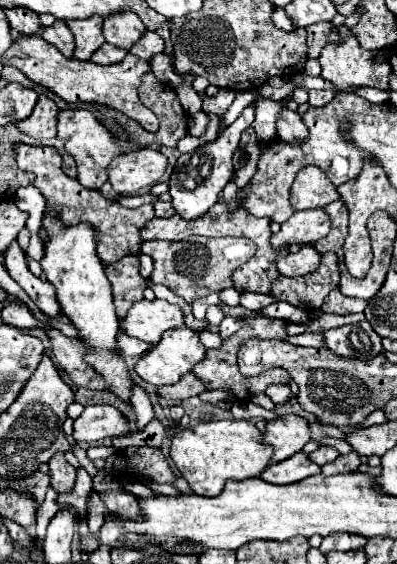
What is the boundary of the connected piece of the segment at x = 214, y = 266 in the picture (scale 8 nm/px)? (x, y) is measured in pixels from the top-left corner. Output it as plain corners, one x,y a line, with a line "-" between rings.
191,237
185,241
145,241
141,247
141,251
153,257
155,263
151,281
169,287
189,305
199,297
231,287
235,269
247,263
257,251
257,245
249,239
207,239
205,243
199,243
205,247
191,247
195,243
199,243
199,237

